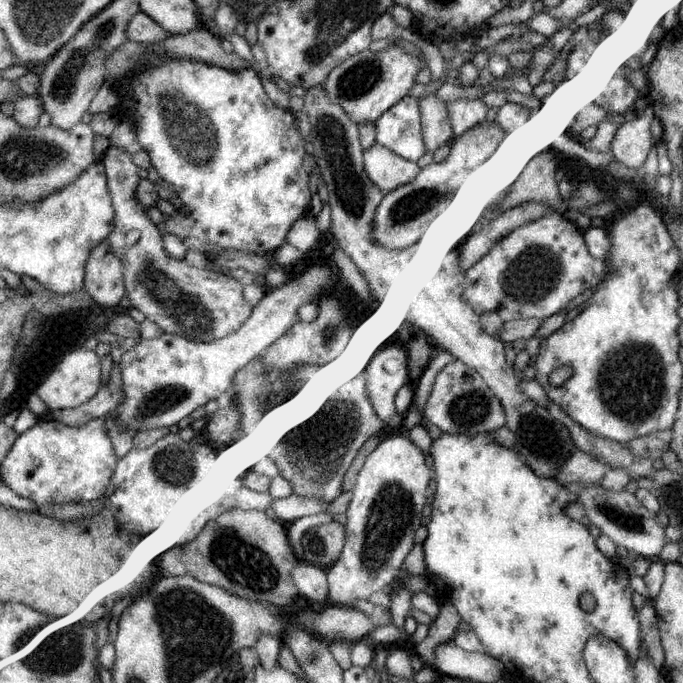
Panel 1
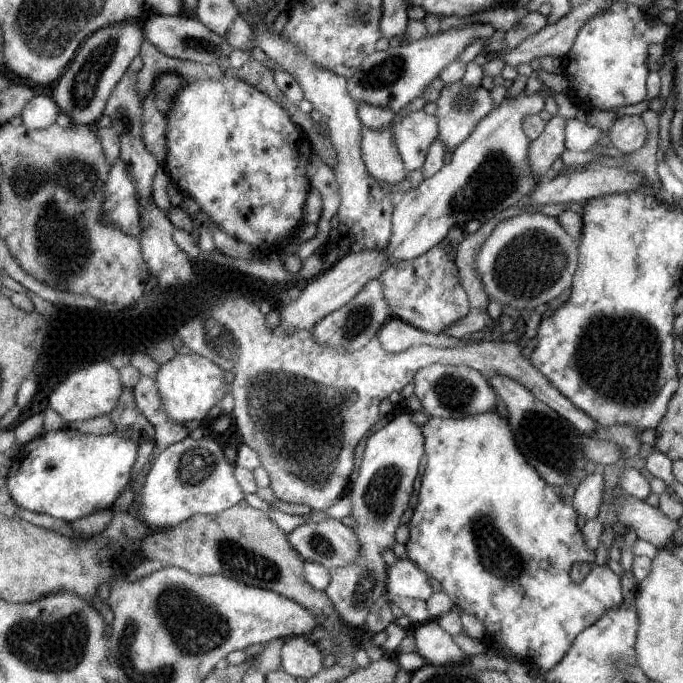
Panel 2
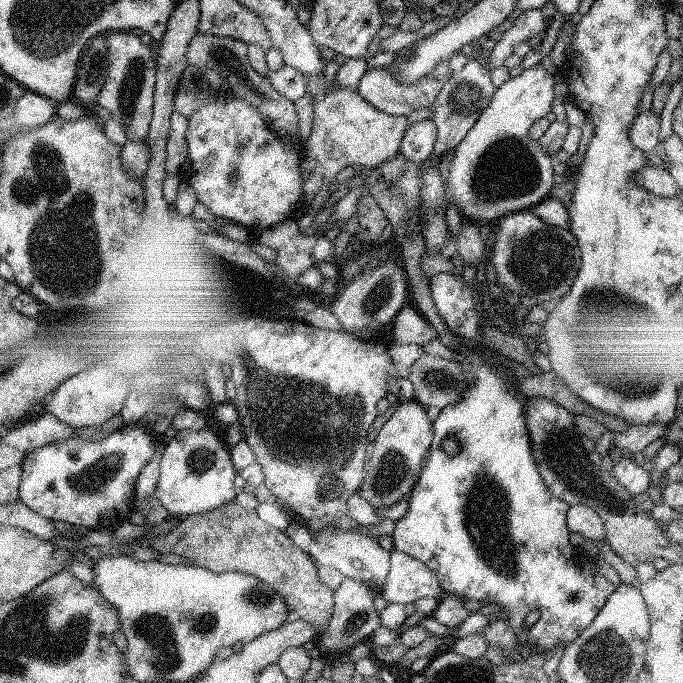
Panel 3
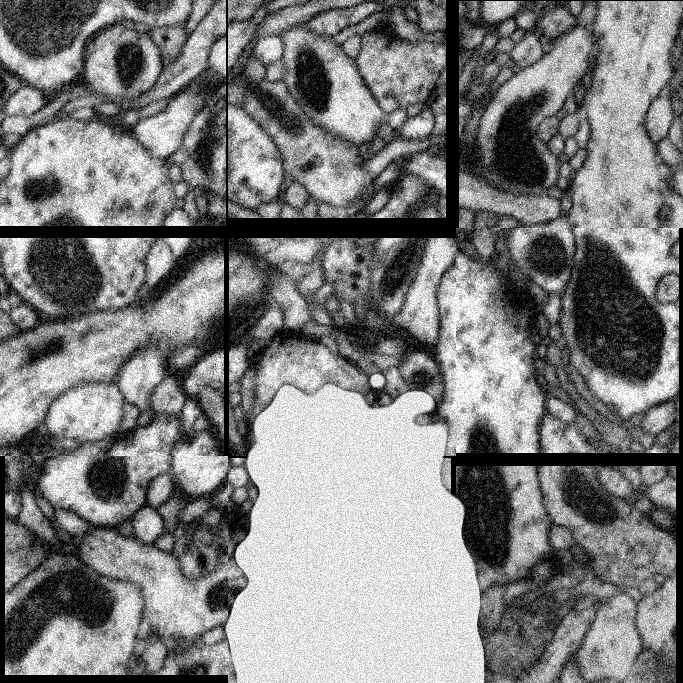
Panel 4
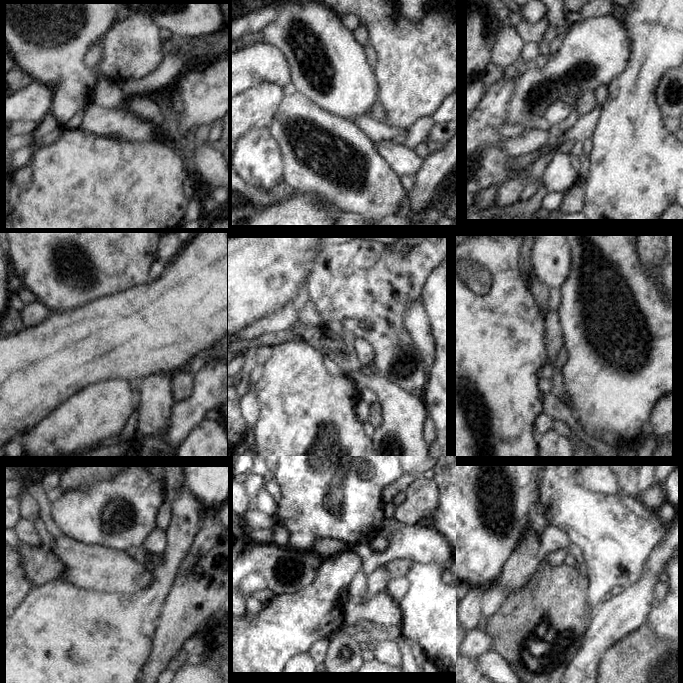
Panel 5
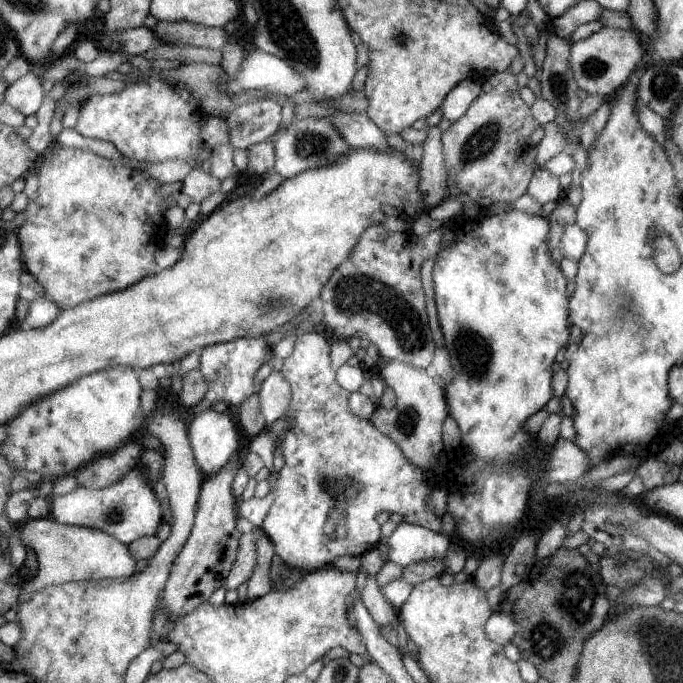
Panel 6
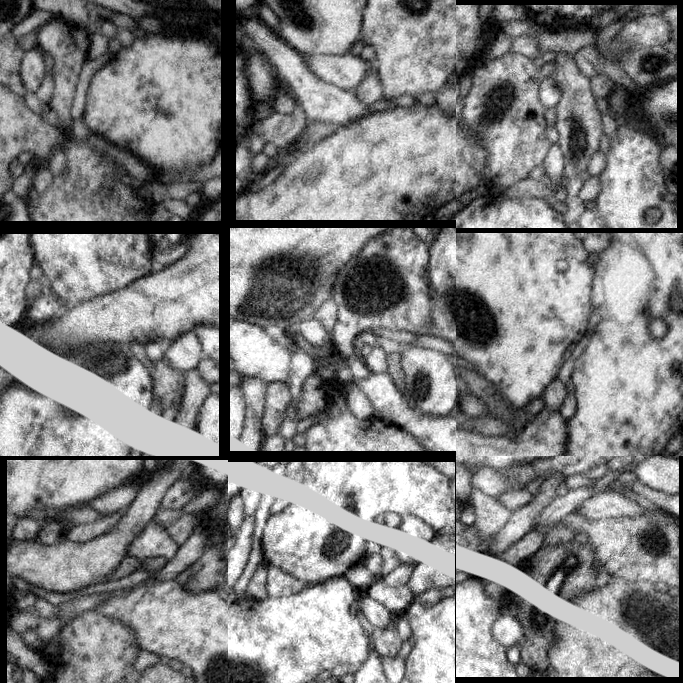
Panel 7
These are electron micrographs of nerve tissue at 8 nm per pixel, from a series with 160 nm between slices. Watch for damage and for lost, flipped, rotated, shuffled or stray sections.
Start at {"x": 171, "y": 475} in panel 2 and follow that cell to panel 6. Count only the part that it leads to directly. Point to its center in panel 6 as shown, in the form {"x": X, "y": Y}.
{"x": 214, "y": 436}

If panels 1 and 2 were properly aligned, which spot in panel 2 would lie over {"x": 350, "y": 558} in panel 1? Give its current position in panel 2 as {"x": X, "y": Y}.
{"x": 342, "y": 550}

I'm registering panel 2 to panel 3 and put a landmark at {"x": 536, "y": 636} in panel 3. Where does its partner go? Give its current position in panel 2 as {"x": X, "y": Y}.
{"x": 536, "y": 636}

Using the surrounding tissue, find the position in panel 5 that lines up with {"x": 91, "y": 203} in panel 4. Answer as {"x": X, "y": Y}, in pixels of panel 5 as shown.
{"x": 99, "y": 208}

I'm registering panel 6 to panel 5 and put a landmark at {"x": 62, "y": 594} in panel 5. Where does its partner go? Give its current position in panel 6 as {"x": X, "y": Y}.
{"x": 56, "y": 583}

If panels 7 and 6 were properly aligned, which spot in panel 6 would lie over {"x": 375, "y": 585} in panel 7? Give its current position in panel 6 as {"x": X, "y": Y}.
{"x": 379, "y": 573}

